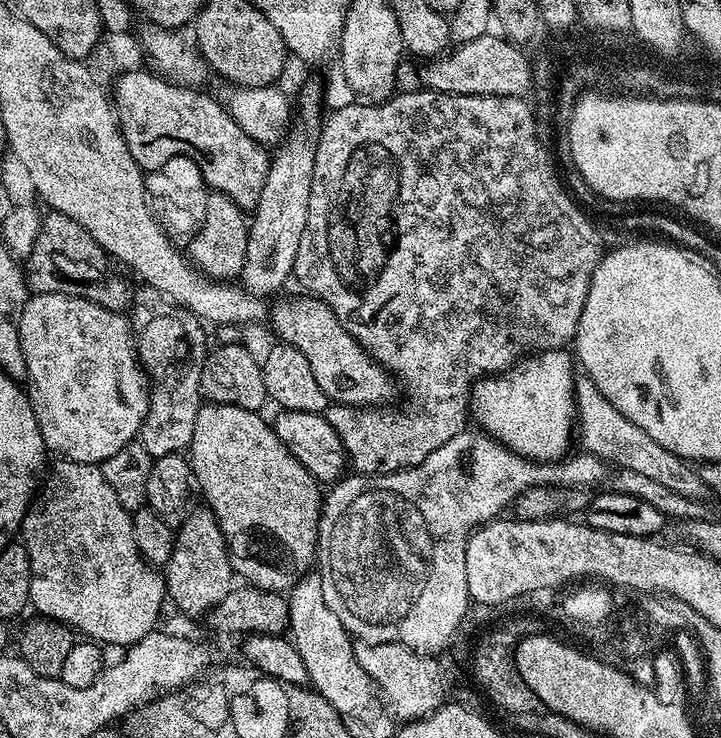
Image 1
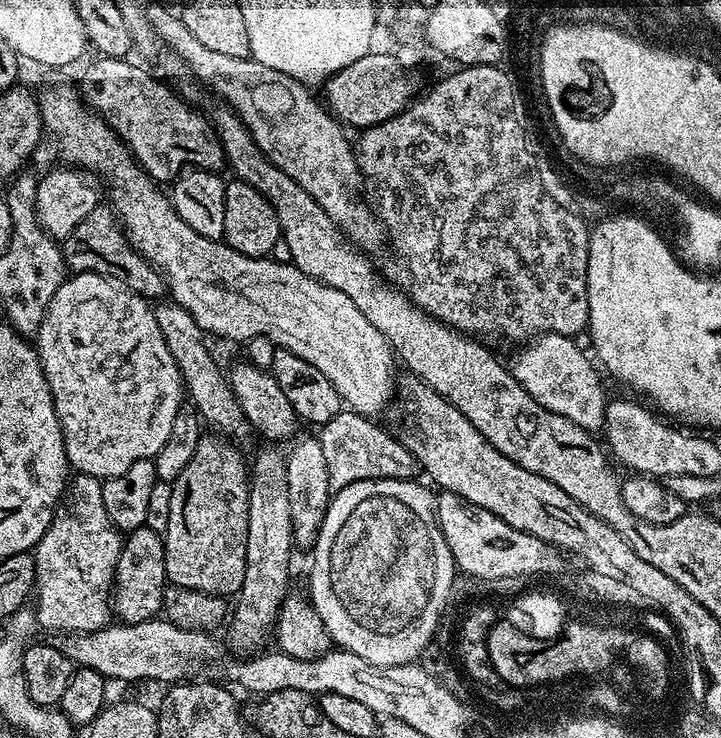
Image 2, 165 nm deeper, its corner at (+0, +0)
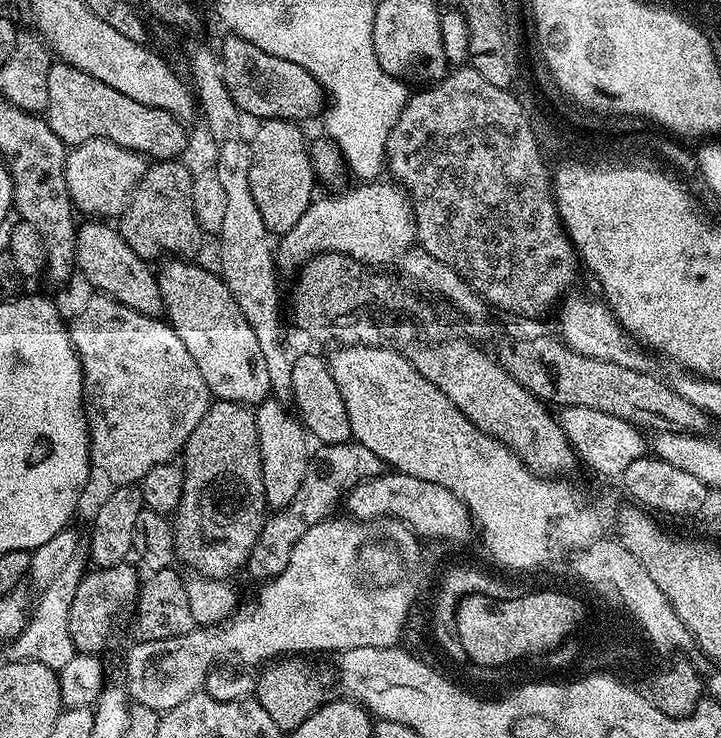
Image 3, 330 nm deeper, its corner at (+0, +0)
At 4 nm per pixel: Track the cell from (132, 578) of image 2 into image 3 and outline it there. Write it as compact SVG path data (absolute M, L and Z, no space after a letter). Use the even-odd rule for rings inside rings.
M125 562L109 568L93 567L92 572L85 571L81 575L78 590L74 590L74 602L70 602L68 611L68 636L76 652L103 653L103 648L112 636L112 627L115 626L116 619L127 608L129 611L135 605L136 595L140 593L142 576L130 565L131 563Z

